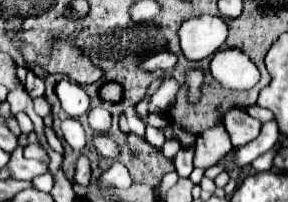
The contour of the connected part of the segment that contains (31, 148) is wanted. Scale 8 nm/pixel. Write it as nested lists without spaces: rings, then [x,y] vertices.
[[[28,145],[26,149],[24,149],[24,157],[28,157],[28,159],[38,159],[38,161],[44,161],[46,165],[50,163],[50,157],[48,157],[48,153],[40,147],[40,145]]]

